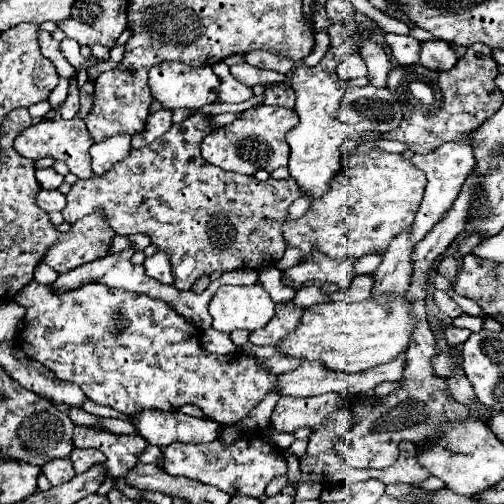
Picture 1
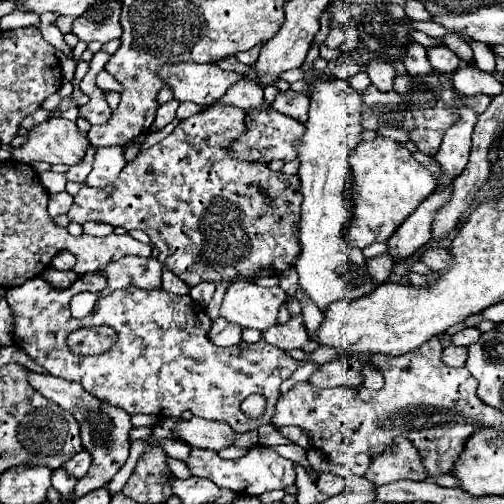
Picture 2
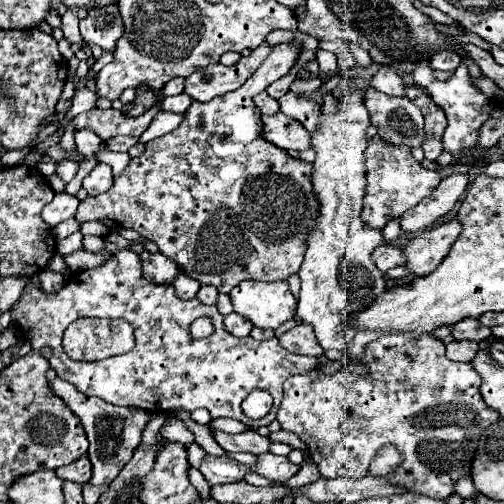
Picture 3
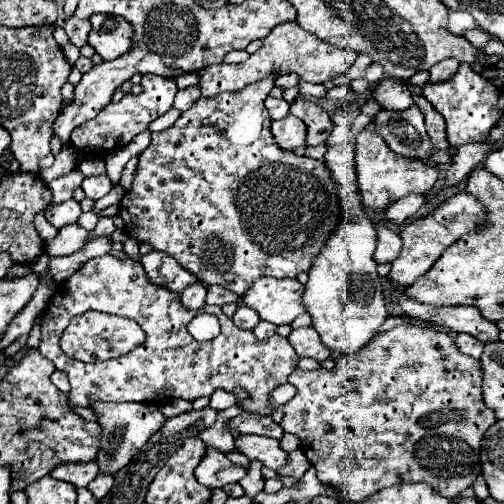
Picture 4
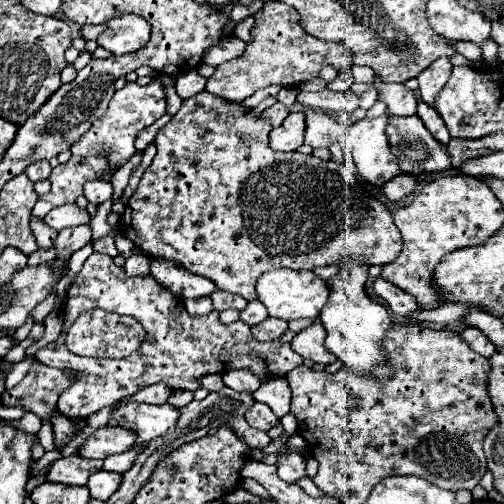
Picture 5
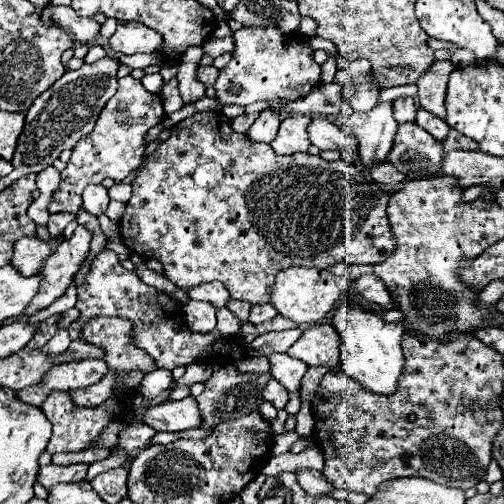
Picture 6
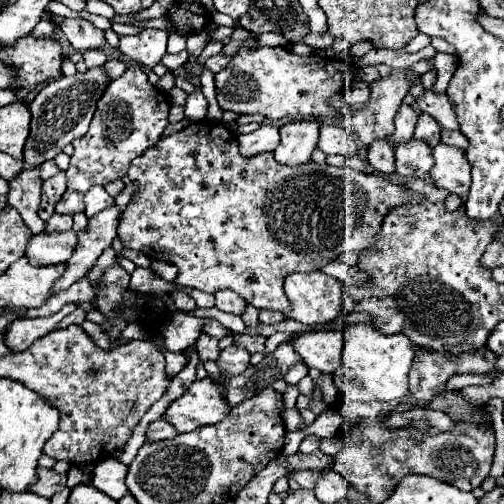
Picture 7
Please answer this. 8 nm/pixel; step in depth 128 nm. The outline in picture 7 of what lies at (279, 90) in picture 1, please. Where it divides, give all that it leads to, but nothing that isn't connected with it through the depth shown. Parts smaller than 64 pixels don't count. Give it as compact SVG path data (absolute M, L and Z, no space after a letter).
M322 126L320 128L320 142L318 148L326 154L342 154L342 156L356 156L358 154L358 146L356 140L352 138L352 134L348 134L344 128L340 126Z

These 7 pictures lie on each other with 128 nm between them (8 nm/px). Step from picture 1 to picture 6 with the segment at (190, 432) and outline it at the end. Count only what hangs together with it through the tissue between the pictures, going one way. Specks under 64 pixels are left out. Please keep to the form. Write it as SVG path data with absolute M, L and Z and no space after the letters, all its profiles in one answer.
M316 470L298 472L298 478L300 478L300 486L310 496L326 496L328 492L334 490L334 486L324 478L324 474L322 472L316 472Z

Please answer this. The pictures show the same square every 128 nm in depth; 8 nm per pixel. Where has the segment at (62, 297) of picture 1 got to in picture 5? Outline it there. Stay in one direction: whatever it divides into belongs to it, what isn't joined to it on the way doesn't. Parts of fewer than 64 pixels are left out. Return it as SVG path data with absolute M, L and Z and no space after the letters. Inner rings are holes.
M94 252L82 266L74 284L68 290L68 300L64 304L64 332L60 338L36 352L36 360L54 366L54 368L72 368L80 370L82 376L70 388L60 394L58 410L66 412L72 418L86 418L96 410L118 402L120 398L136 394L140 388L156 384L164 380L170 388L180 390L196 390L196 378L202 374L224 374L232 368L250 368L262 380L288 374L292 368L302 364L302 358L292 352L290 344L280 342L258 342L250 326L244 322L222 324L218 320L218 312L212 316L202 316L196 320L184 312L184 304L178 296L168 292L164 286L156 284L152 276L146 278L130 278L124 268L118 268L108 254ZM160 302L160 310L156 304ZM103 309L120 315L136 318L146 330L146 338L140 348L127 359L97 359L78 356L66 348L66 330L74 324L74 320L86 310Z

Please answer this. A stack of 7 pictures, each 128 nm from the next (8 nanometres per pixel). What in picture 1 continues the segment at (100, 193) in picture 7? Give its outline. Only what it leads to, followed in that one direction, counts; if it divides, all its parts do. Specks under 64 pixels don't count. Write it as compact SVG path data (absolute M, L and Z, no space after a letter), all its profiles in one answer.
M120 134L120 136L112 136L104 142L96 142L90 148L94 176L106 174L108 170L114 168L114 164L124 160L128 154L130 154L130 136Z

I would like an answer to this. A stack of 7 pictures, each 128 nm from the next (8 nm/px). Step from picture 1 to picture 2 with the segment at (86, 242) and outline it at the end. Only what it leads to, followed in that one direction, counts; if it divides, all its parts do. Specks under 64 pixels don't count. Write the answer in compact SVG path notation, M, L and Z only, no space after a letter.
M60 252L58 256L54 256L52 260L52 268L58 268L58 270L72 270L74 266L74 256L70 252Z

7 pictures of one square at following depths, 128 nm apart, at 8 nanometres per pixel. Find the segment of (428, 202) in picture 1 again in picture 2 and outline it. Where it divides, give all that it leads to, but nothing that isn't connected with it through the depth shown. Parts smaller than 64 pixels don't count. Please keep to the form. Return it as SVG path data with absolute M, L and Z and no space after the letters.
M456 98L456 108L460 110L460 120L446 130L442 146L434 156L444 172L444 178L438 180L438 188L450 186L452 178L464 170L470 154L470 136L478 122L478 114L464 104L464 98Z

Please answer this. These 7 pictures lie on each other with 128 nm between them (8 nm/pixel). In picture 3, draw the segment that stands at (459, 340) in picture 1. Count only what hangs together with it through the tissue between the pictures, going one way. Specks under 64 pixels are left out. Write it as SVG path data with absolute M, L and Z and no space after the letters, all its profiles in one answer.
M464 318L456 324L452 324L452 336L456 340L474 340L474 342L480 342L484 338L488 338L492 332L488 326L480 324L478 318Z

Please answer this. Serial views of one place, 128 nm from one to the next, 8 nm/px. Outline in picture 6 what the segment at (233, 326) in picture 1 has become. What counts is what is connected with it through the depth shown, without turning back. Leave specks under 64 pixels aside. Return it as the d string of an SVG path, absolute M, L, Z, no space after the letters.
M286 268L278 272L276 282L272 286L272 304L280 316L294 320L298 326L306 328L312 324L322 322L344 298L346 290L350 288L350 280L344 276L334 276L328 270L318 268Z

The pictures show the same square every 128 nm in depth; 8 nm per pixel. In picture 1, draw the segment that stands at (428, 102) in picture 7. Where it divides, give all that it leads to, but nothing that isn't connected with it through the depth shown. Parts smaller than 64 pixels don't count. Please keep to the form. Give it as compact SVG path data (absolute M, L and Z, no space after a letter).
M444 40L422 42L422 50L420 50L420 64L422 66L440 72L440 70L452 68L456 64L456 60L458 58L448 42L444 42Z

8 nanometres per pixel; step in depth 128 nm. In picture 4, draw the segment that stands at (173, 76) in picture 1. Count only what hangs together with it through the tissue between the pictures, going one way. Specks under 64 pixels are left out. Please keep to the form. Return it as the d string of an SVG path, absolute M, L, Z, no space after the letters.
M288 20L278 24L278 28L274 28L266 38L264 44L258 52L254 52L246 62L242 64L212 64L204 70L200 70L200 90L202 96L218 96L220 92L240 92L242 88L260 82L264 78L278 78L282 74L290 74L296 72L300 76L300 80L306 82L328 82L340 74L346 74L348 68L354 64L354 60L358 58L356 52L332 46L328 42L320 42L316 36L306 34L304 28L300 28L300 24L296 20Z

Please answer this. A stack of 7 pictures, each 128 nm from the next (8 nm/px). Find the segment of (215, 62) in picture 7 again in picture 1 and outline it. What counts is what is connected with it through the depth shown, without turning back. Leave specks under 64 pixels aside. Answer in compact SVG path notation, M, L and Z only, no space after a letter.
M164 108L158 110L158 112L152 112L152 114L148 116L148 122L146 122L144 132L132 136L132 148L142 148L142 146L152 144L152 142L154 142L158 136L162 136L170 126L172 126L172 112L168 112L168 110L164 110Z

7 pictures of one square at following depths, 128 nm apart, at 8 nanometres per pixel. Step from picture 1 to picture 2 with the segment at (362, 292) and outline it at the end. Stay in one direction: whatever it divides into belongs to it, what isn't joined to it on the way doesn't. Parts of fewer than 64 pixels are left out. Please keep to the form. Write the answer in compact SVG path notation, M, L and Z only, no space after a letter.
M380 254L380 256L374 256L368 260L368 270L378 284L388 280L392 268L394 268L394 258L390 254Z

